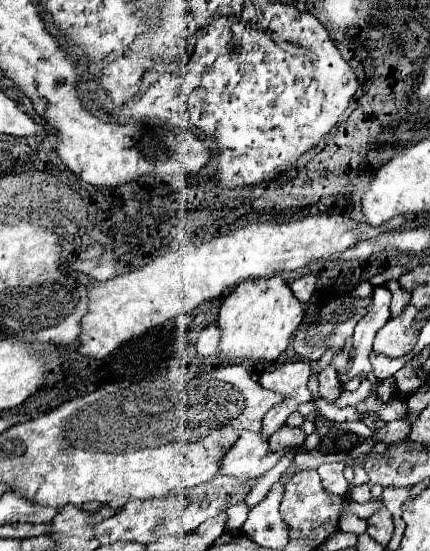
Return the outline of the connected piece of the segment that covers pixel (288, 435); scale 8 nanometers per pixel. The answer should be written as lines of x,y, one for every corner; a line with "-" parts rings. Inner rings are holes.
282,425
272,437
270,437
270,449
276,451
280,447
288,447
288,445
302,445
306,435
300,427
288,427

